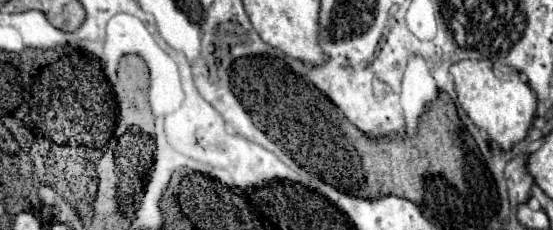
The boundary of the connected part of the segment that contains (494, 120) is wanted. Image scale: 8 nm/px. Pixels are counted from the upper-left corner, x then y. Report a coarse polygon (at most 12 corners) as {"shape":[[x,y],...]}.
{"shape":[[490,60],[450,68],[462,110],[500,150],[526,138],[536,94]]}

